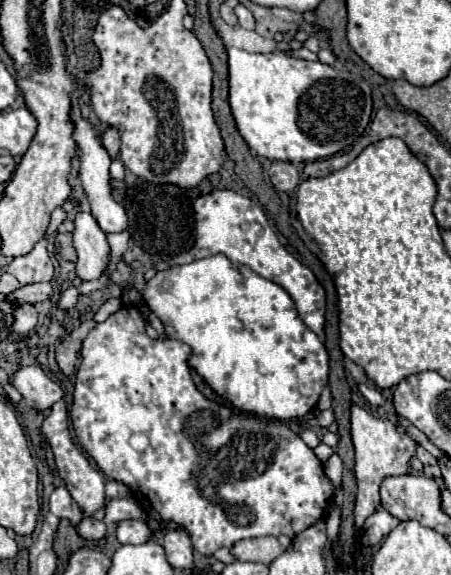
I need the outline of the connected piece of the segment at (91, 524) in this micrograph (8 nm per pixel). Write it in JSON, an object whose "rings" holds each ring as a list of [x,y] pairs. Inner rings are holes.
{"rings":[[[84,517],[76,529],[78,529],[78,533],[80,533],[84,539],[92,539],[92,541],[102,539],[104,533],[106,533],[104,521],[94,521],[94,519],[90,519],[90,517]]]}

